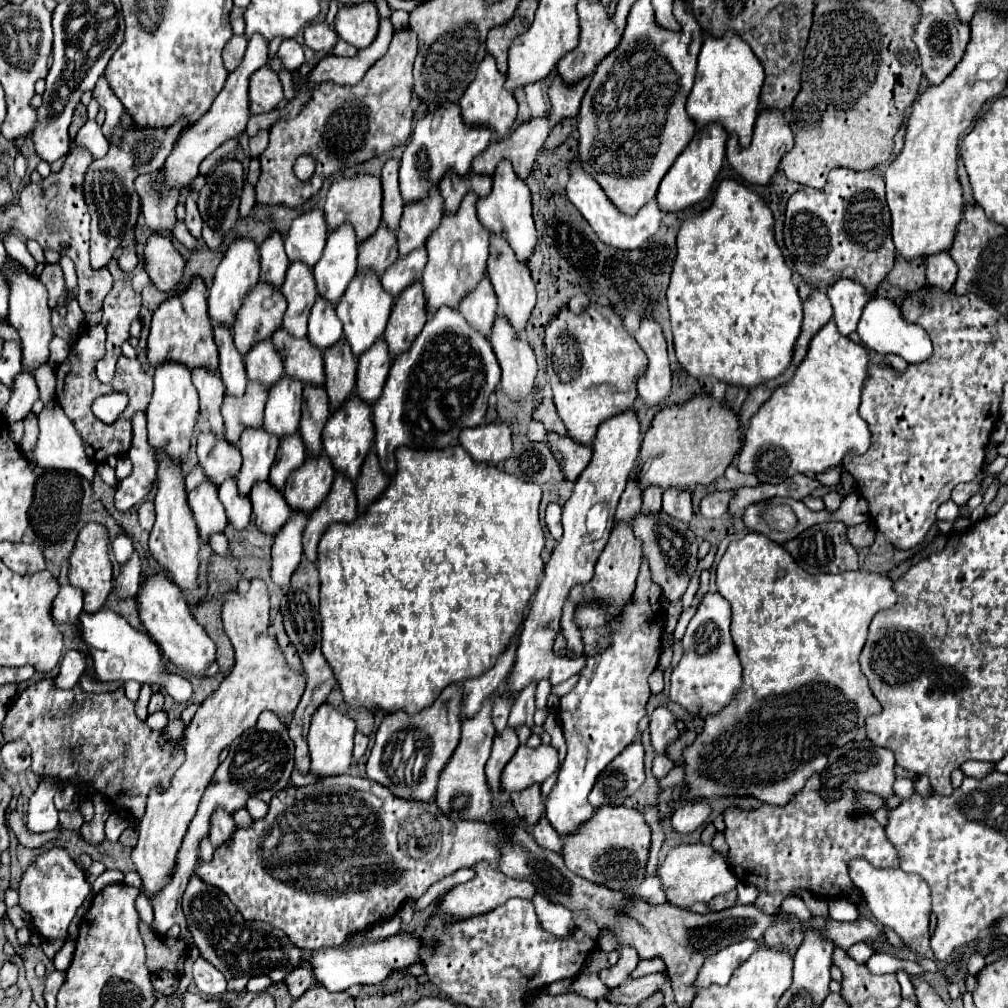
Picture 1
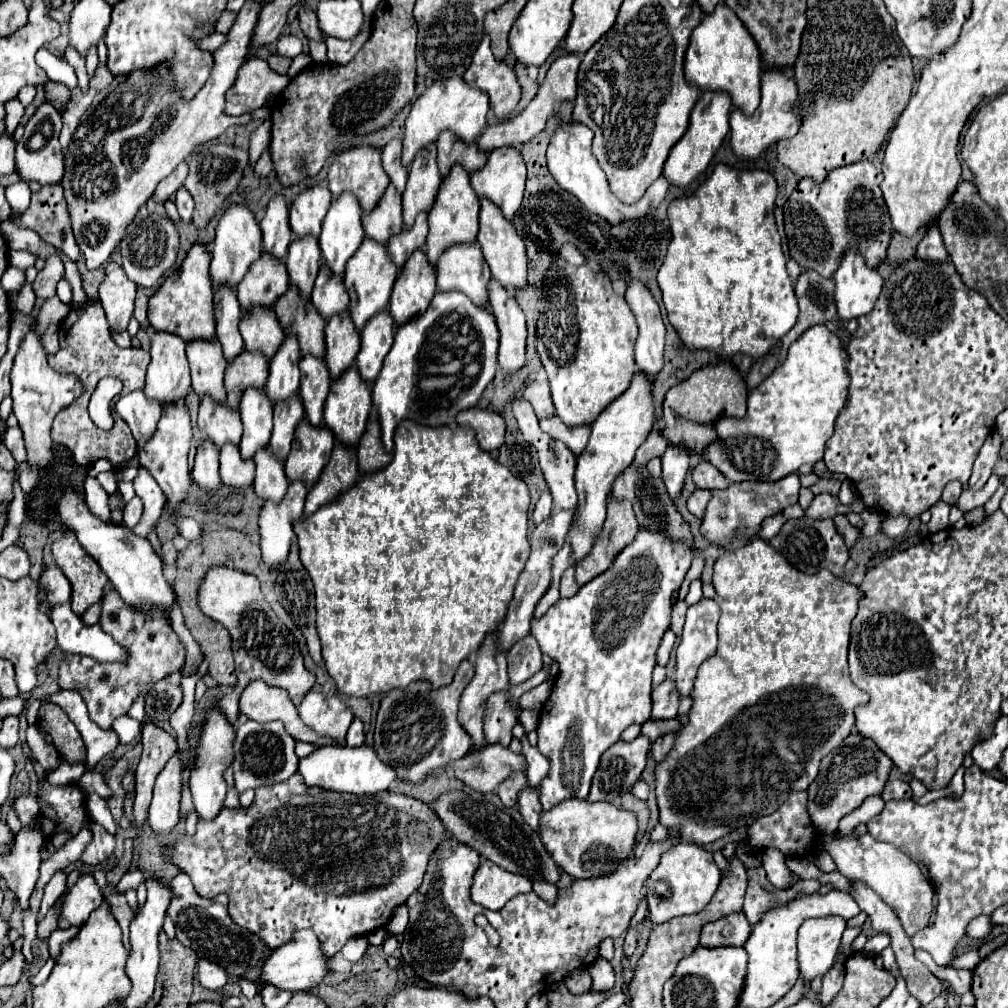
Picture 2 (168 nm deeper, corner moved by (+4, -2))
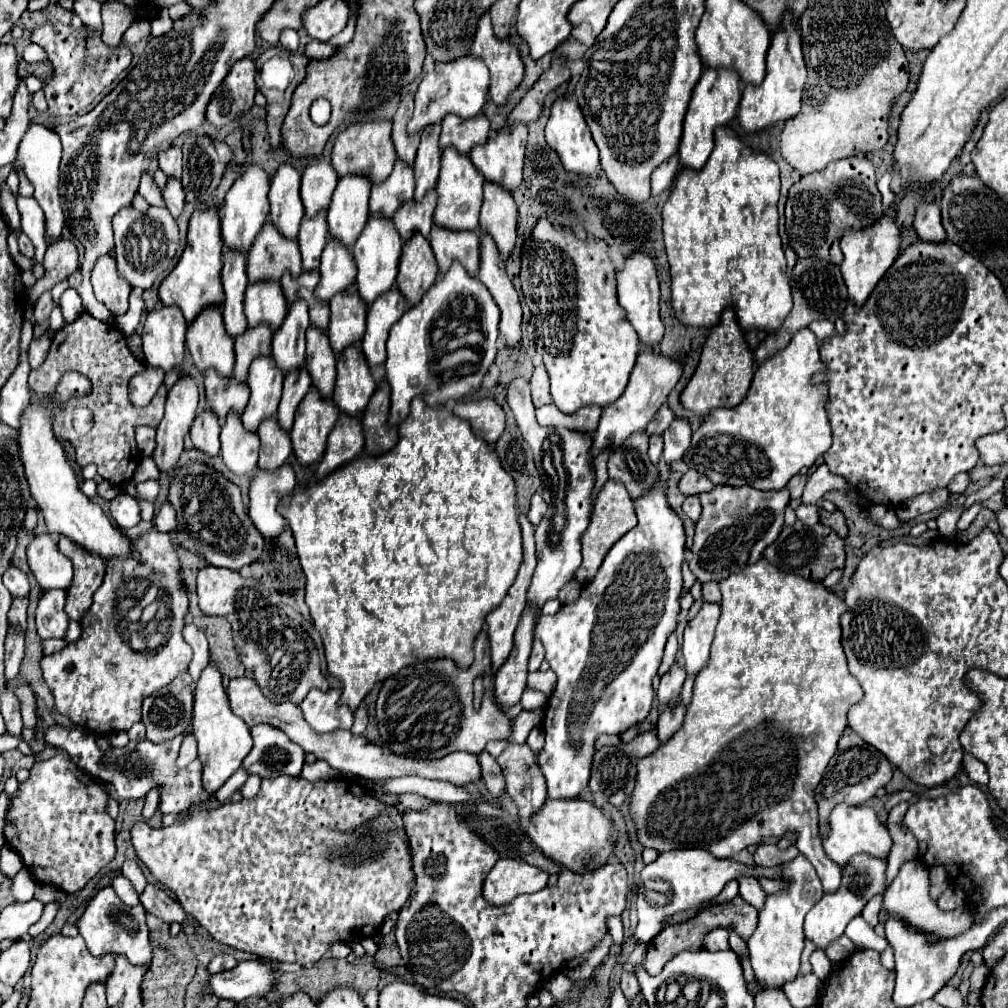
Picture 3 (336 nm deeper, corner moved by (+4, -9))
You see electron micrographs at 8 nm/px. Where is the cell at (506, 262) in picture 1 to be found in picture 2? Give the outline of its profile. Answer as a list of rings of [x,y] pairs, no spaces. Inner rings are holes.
[[[483,200],[481,202],[481,214],[479,214],[479,236],[477,242],[481,244],[483,250],[483,258],[487,260],[489,268],[491,268],[491,276],[503,284],[503,288],[509,288],[509,292],[513,290],[525,290],[527,288],[527,256],[525,256],[525,244],[519,238],[519,234],[515,232],[513,224],[507,222],[503,218],[503,214],[489,202]]]

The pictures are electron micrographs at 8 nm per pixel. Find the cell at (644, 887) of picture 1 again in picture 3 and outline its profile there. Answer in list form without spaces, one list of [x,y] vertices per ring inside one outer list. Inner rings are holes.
[[[623,973],[621,975],[621,989],[627,997],[629,1003],[633,1003],[637,999],[637,993],[639,993],[639,983],[637,983],[637,977],[631,975],[631,973]]]

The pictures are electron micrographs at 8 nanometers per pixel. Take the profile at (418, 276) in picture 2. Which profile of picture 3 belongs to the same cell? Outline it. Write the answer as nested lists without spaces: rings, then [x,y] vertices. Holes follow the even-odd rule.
[[[413,235],[409,243],[403,245],[397,273],[397,285],[409,305],[421,301],[425,291],[435,283],[437,273],[439,269],[429,241],[423,239],[423,235]]]

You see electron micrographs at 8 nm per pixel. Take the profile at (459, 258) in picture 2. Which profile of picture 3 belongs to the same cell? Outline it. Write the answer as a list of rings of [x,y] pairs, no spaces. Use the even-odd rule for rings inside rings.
[[[433,227],[429,243],[433,247],[439,271],[445,273],[453,259],[461,261],[469,275],[479,271],[479,235],[477,231],[443,231],[443,227]]]

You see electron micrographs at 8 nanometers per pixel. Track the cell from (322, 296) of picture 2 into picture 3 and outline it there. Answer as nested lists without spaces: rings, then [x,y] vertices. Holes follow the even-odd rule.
[[[327,239],[327,247],[323,249],[319,271],[321,283],[315,295],[321,301],[329,301],[335,293],[345,291],[355,283],[355,259],[351,259],[351,251],[339,247],[339,243],[331,243],[331,239]]]

